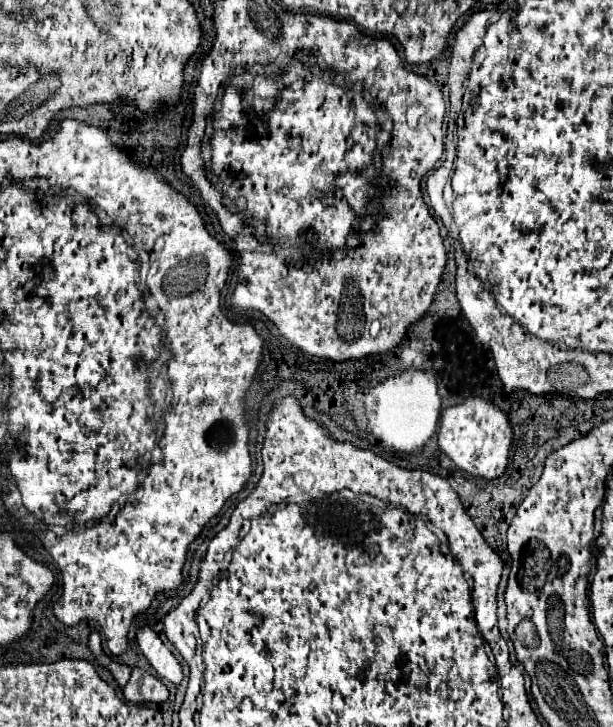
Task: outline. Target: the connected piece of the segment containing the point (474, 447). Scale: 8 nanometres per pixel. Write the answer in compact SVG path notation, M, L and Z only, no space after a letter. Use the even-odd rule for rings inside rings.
M464 397L462 403L444 409L440 421L438 447L454 461L458 470L488 481L504 475L514 437L508 413L496 409L488 399Z

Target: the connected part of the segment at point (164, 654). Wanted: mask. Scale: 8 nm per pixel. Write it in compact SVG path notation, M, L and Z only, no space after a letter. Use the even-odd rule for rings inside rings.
M142 627L136 633L136 641L138 641L142 653L146 655L146 659L150 661L150 665L156 669L156 673L162 679L166 679L166 681L170 681L174 685L178 685L182 681L182 677L184 677L182 665L168 651L168 647L158 637L158 633L154 633L150 627Z

